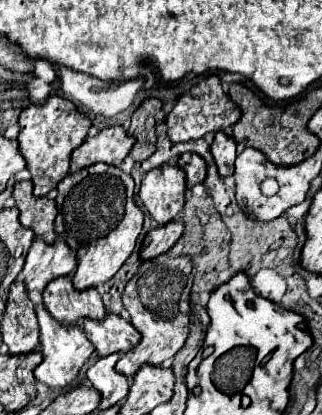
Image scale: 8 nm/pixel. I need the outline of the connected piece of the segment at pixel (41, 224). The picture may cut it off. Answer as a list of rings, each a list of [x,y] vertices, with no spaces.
[[[17,182],[13,190],[13,198],[21,212],[19,222],[51,244],[55,240],[55,230],[53,230],[53,220],[57,216],[55,200],[49,200],[45,196],[35,198],[31,182]]]

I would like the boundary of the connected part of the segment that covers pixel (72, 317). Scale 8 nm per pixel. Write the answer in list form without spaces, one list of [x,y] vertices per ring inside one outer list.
[[[69,276],[55,278],[43,292],[43,304],[49,314],[63,324],[81,324],[85,318],[103,320],[105,306],[95,288],[75,290]]]

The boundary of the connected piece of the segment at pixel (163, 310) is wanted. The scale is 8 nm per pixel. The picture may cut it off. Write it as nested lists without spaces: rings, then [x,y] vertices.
[[[165,252],[153,260],[145,260],[139,270],[127,282],[121,298],[123,306],[131,314],[131,324],[139,330],[141,342],[121,356],[115,370],[125,376],[133,376],[143,364],[159,366],[163,360],[175,356],[189,336],[189,312],[191,312],[191,284],[193,262],[189,256],[171,256]]]

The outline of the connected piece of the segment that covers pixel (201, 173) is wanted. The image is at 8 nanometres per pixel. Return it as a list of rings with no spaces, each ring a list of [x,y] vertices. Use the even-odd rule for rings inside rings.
[[[183,154],[179,158],[179,168],[187,174],[187,188],[191,190],[195,184],[201,184],[207,174],[205,160],[197,154]]]

